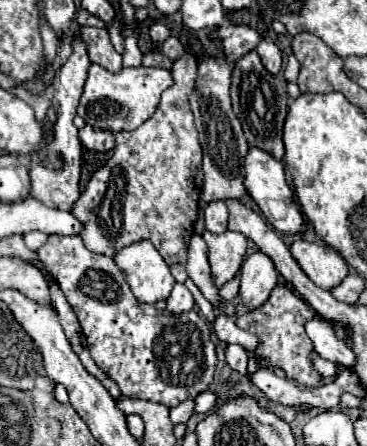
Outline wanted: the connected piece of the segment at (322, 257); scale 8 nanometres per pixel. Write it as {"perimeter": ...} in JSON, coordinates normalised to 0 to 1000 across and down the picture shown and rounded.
{"perimeter":[[[812,538],[790,552],[790,565],[834,619],[877,650],[905,655],[954,614],[937,578],[866,543]]]}

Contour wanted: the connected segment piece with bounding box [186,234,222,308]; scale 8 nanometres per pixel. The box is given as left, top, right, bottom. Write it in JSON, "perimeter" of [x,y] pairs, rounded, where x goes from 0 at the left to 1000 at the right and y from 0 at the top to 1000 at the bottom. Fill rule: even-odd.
{"perimeter":[[[529,525],[518,534],[512,552],[512,583],[507,583],[507,610],[529,628],[529,637],[545,646],[545,655],[580,686],[605,688],[597,648],[583,646],[583,628],[572,619],[572,592],[567,592],[567,556],[550,529]]]}

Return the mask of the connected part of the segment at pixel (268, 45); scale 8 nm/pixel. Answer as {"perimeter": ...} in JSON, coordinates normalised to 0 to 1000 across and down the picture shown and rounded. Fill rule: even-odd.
{"perimeter":[[[714,90],[698,108],[714,143],[741,161],[741,166],[757,166],[763,161],[763,148],[768,148],[768,126],[763,126],[763,112],[757,103],[741,94],[741,90]]]}

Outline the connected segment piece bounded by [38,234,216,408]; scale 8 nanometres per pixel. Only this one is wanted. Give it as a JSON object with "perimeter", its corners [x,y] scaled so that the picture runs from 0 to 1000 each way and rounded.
{"perimeter":[[[131,529],[131,543],[104,561],[104,570],[153,637],[169,646],[185,682],[207,700],[234,753],[245,798],[267,825],[283,830],[327,865],[338,888],[387,892],[474,915],[490,901],[534,892],[545,879],[567,874],[589,825],[589,776],[572,762],[572,740],[540,700],[512,695],[496,704],[469,704],[458,695],[425,695],[414,682],[376,677],[316,587],[294,574],[240,561],[218,529]]]}

